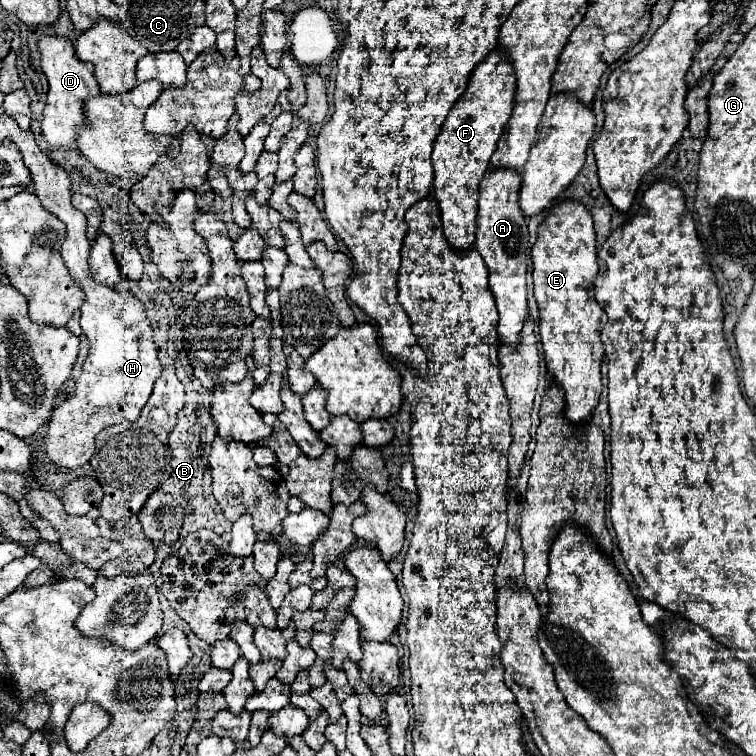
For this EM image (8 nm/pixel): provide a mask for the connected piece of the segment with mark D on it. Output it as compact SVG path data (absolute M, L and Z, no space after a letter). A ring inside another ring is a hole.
M40 36L38 40L38 50L40 50L40 60L42 60L42 72L48 78L50 90L48 90L48 100L46 108L42 112L42 134L44 140L50 144L48 150L76 150L76 132L74 128L84 124L84 114L82 106L88 96L98 96L100 88L94 78L94 64L92 62L82 62L76 56L74 42L66 36Z

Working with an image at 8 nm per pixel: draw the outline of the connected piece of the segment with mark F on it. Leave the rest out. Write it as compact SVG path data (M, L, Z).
M492 50L488 58L478 64L468 80L466 92L452 106L442 132L434 142L432 166L434 166L434 198L440 208L444 236L452 250L472 250L476 246L476 208L478 188L484 172L490 166L490 156L502 136L502 130L512 114L516 90L516 76L508 60L500 50Z

